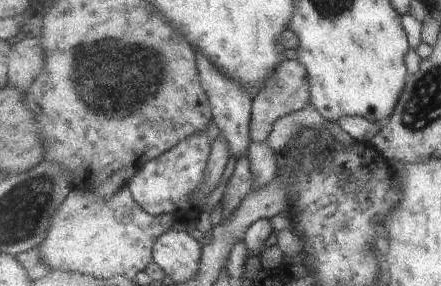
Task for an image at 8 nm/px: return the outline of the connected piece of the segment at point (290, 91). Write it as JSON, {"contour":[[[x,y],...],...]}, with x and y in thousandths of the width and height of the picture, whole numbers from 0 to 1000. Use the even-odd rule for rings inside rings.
{"contour":[[[676,206],[639,213],[621,266],[599,297],[590,322],[576,325],[574,343],[574,427],[569,430],[569,483],[576,500],[601,500],[612,469],[617,441],[630,413],[642,413],[658,392],[685,385],[705,346],[701,297],[701,259]]]}

